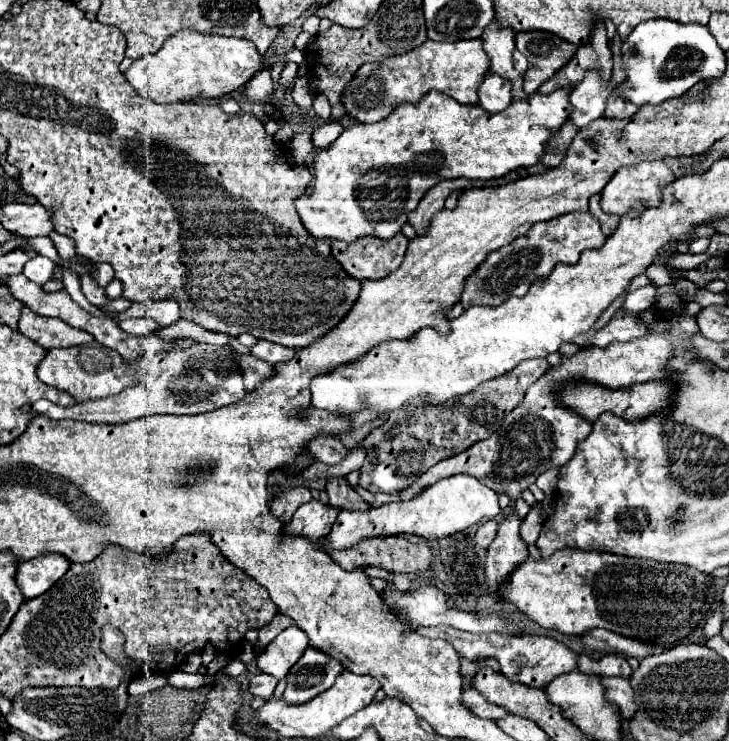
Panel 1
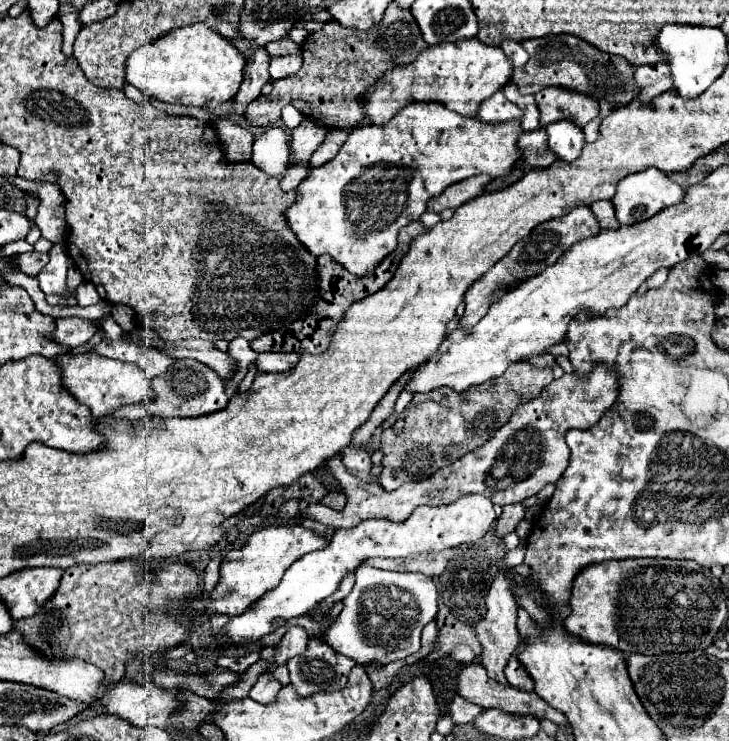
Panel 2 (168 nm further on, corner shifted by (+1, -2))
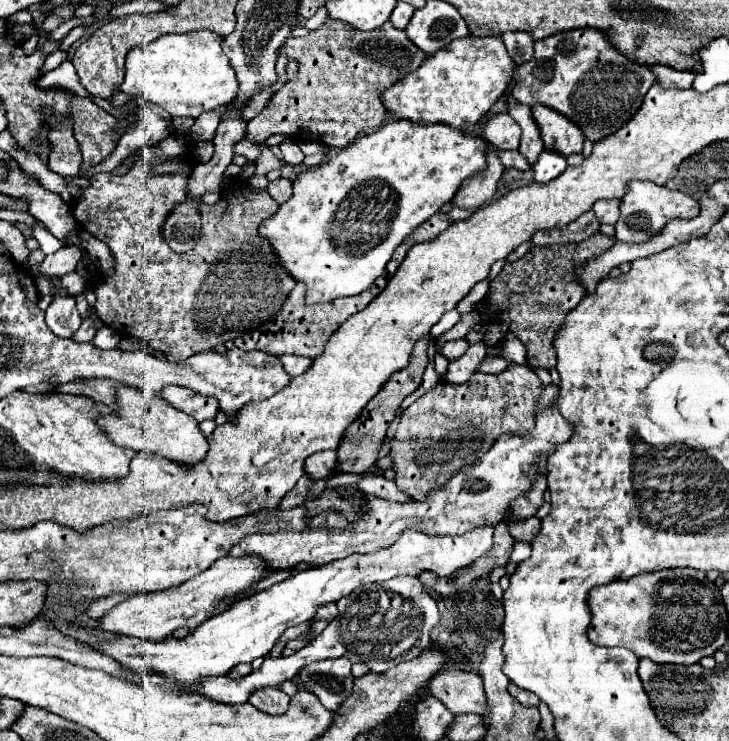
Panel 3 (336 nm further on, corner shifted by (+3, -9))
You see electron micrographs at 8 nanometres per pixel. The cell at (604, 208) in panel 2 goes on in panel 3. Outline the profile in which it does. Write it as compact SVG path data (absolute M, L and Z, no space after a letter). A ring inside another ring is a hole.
M597 201L597 205L593 205L593 213L599 223L615 225L619 217L619 201Z

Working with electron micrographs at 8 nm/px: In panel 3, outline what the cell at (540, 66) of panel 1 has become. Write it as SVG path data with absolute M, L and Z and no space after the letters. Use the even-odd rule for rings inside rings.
M573 29L537 41L533 59L525 65L519 65L515 69L515 77L517 77L517 85L511 91L515 101L525 103L529 107L541 103L559 111L561 115L577 123L583 129L585 137L593 143L617 131L621 125L625 125L625 121L629 121L631 115L639 109L649 87L655 83L649 67L635 65L631 59L621 55L617 49L609 45L607 39L603 39L603 33L599 33L597 29Z

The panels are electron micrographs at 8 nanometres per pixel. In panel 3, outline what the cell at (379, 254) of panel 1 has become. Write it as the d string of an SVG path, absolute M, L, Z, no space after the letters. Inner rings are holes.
M435 213L429 221L425 221L425 225L421 225L421 229L415 229L399 247L397 253L391 257L385 273L373 283L373 289L367 289L365 293L359 293L357 297L339 297L337 301L329 301L329 303L317 303L317 305L305 305L305 287L301 283L295 285L295 289L289 293L283 309L277 313L277 317L269 323L265 323L263 327L259 327L257 331L247 333L243 339L237 337L235 339L235 347L243 349L243 351L253 351L253 349L261 349L265 353L273 353L273 355L303 355L303 357L317 357L323 353L325 343L329 341L329 337L339 329L339 325L353 313L365 309L387 285L387 281L393 277L393 273L397 271L397 267L401 265L401 261L405 259L409 247L413 247L415 243L423 243L423 241L431 241L435 239L441 231L445 231L451 225L451 219L445 217L445 213Z

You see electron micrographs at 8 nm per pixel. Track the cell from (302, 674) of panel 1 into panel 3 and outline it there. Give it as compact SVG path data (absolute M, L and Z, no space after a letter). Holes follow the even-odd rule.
M345 657L315 661L313 665L301 669L301 673L297 673L297 679L299 689L315 693L315 697L323 703L325 709L337 711L339 705L351 695L351 661Z

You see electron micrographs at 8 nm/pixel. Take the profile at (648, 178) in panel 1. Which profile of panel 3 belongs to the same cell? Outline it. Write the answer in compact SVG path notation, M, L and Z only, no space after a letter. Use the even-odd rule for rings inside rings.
M631 181L625 197L621 197L621 217L615 223L615 237L625 243L639 243L659 233L671 219L693 219L699 213L695 199L669 187L653 185L651 181Z

